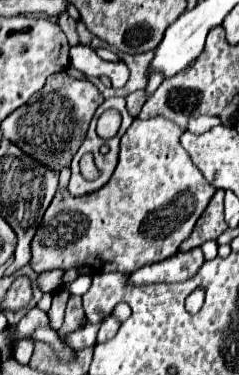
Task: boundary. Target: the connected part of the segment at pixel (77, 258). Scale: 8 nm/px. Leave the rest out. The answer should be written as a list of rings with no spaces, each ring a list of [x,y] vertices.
[[[151,117],[147,121],[135,119],[127,133],[121,137],[119,163],[107,185],[83,197],[73,197],[67,189],[57,189],[55,199],[45,211],[43,223],[39,225],[31,243],[33,271],[45,273],[47,269],[51,271],[87,265],[95,273],[133,273],[143,265],[159,263],[171,257],[171,253],[177,253],[179,245],[189,237],[195,221],[205,211],[209,199],[215,193],[215,187],[205,181],[203,173],[193,165],[191,157],[181,147],[181,133],[183,129],[179,129],[179,125],[163,117]]]

